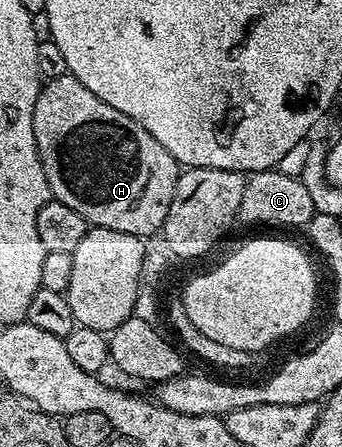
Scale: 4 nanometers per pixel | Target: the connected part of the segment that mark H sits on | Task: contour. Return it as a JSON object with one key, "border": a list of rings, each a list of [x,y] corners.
{"border":[[[68,73],[46,80],[40,86],[37,105],[33,109],[33,137],[52,196],[81,213],[88,225],[140,237],[154,236],[162,228],[177,189],[180,160],[153,141],[133,117],[125,117],[125,113],[117,113],[113,105],[105,105],[101,97],[93,97],[77,77]]]}

